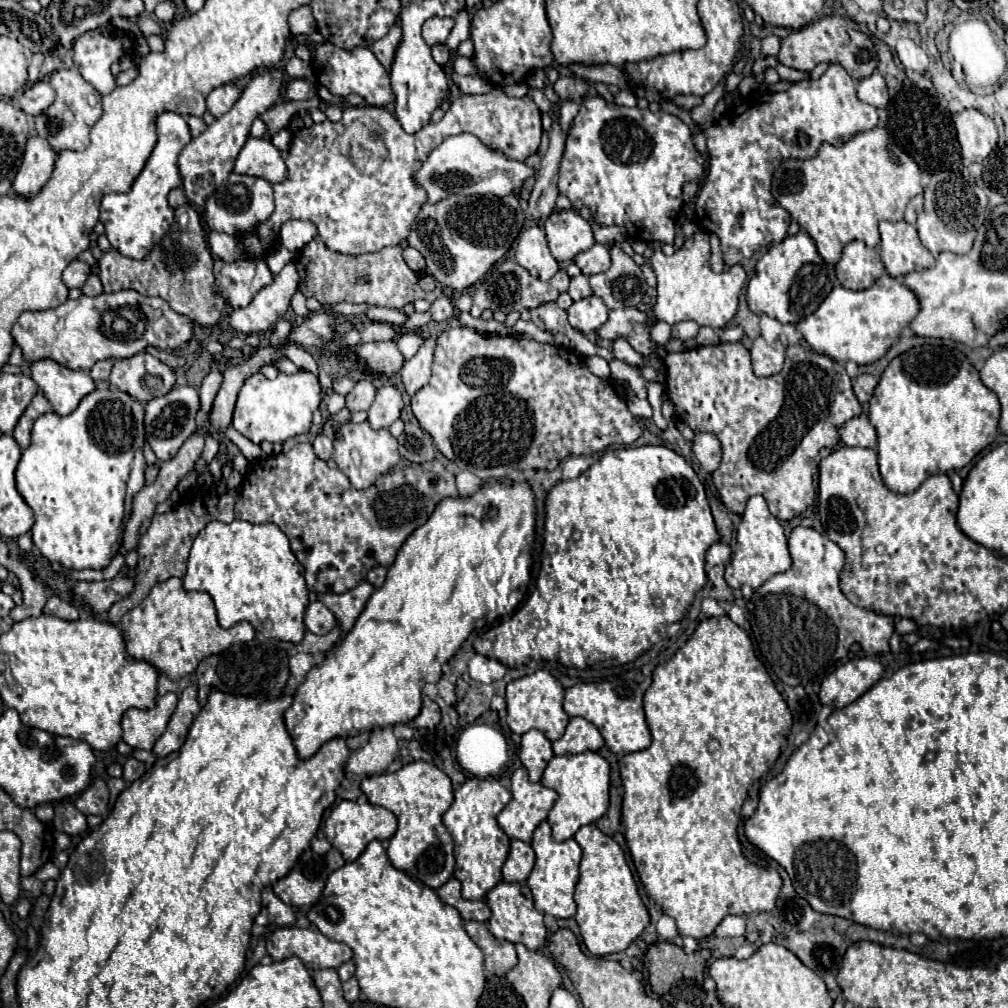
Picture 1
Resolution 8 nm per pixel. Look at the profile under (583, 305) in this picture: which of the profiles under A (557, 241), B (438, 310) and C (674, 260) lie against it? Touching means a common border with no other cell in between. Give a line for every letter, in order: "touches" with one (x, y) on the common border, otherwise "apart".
A: apart
B: apart
C: apart

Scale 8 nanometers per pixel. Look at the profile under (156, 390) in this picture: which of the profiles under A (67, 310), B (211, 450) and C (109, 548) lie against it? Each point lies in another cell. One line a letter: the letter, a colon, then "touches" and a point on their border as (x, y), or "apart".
A: touches (130, 356)
B: apart
C: touches (127, 393)

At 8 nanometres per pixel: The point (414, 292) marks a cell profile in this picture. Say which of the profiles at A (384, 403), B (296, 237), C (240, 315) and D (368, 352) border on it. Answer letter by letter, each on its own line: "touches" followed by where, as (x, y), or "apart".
A: apart
B: touches (305, 246)
C: touches (297, 274)
D: apart

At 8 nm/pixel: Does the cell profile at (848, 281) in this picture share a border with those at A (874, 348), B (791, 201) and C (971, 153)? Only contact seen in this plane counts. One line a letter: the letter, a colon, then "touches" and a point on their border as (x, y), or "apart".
A: touches (864, 288)
B: touches (854, 240)
C: apart

